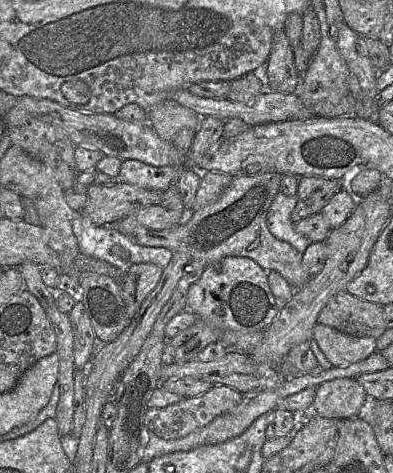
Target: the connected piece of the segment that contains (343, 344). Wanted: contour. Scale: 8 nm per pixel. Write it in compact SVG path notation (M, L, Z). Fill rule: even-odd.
M323 324L314 326L312 338L333 366L349 366L376 351L375 338L351 336Z

